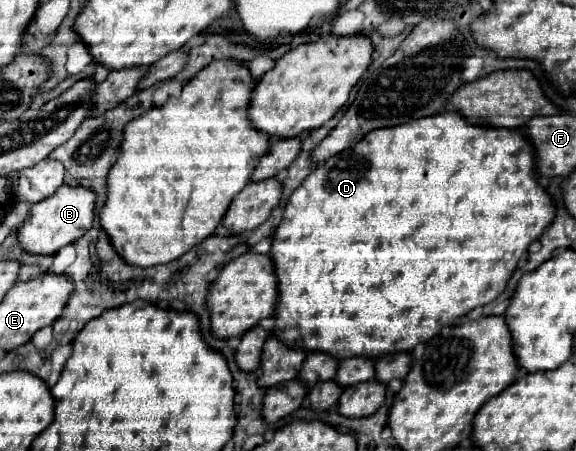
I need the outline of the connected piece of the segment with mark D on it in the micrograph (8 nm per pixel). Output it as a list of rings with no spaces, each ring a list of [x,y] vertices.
[[[444,112],[408,122],[404,126],[372,130],[354,148],[344,150],[330,160],[318,164],[294,190],[284,206],[282,220],[276,224],[270,236],[272,248],[268,252],[278,278],[278,302],[274,312],[276,324],[272,332],[288,348],[324,352],[332,354],[336,360],[346,360],[348,356],[376,360],[394,352],[412,352],[416,344],[430,340],[456,318],[462,318],[470,310],[492,302],[506,288],[508,278],[518,266],[518,260],[526,254],[528,246],[540,238],[540,234],[548,228],[548,224],[552,224],[552,220],[552,200],[546,190],[540,188],[536,182],[534,150],[520,130],[472,126],[470,122],[460,118],[458,112]]]

